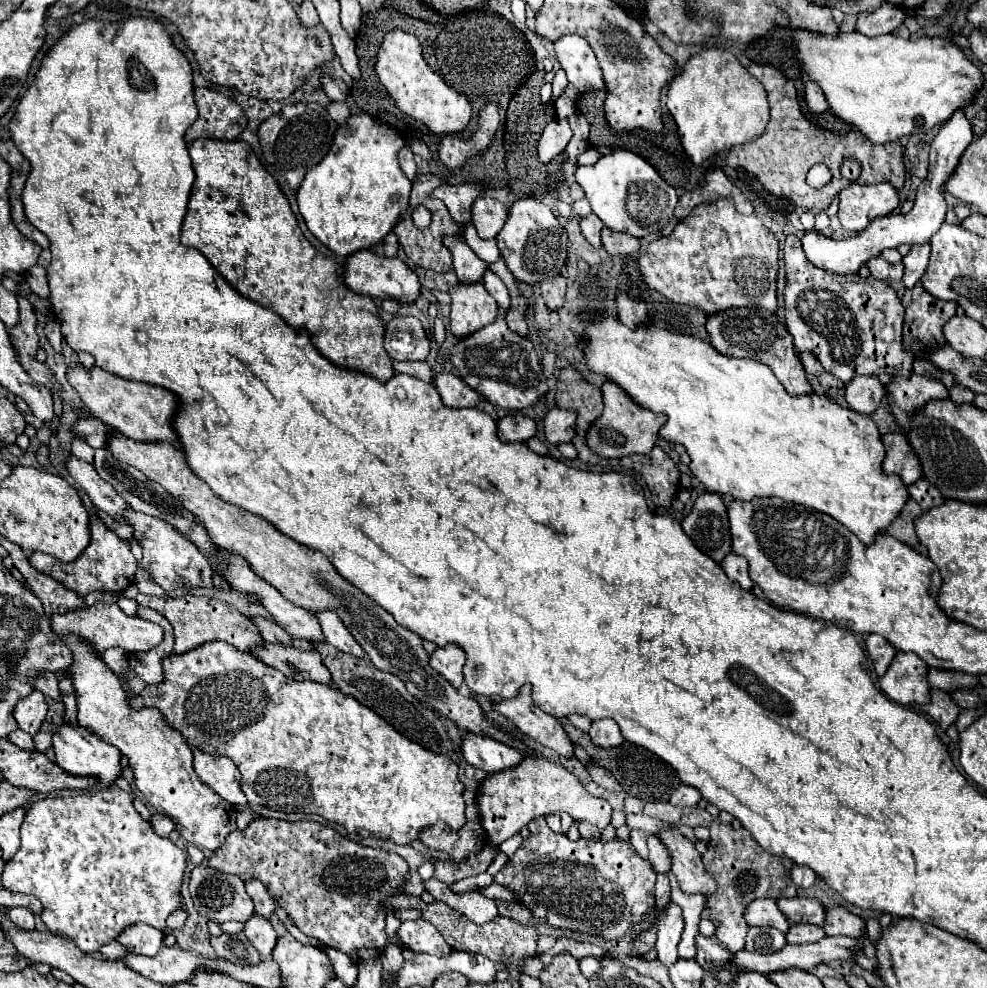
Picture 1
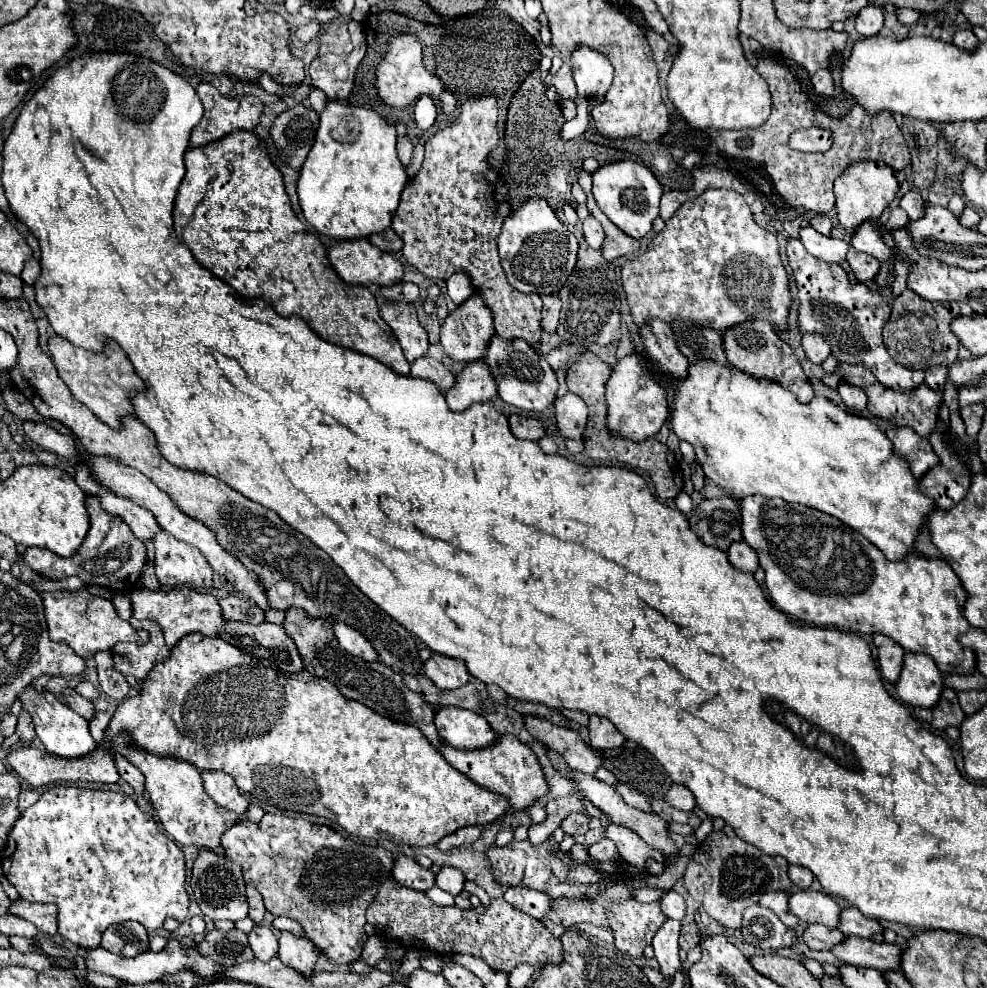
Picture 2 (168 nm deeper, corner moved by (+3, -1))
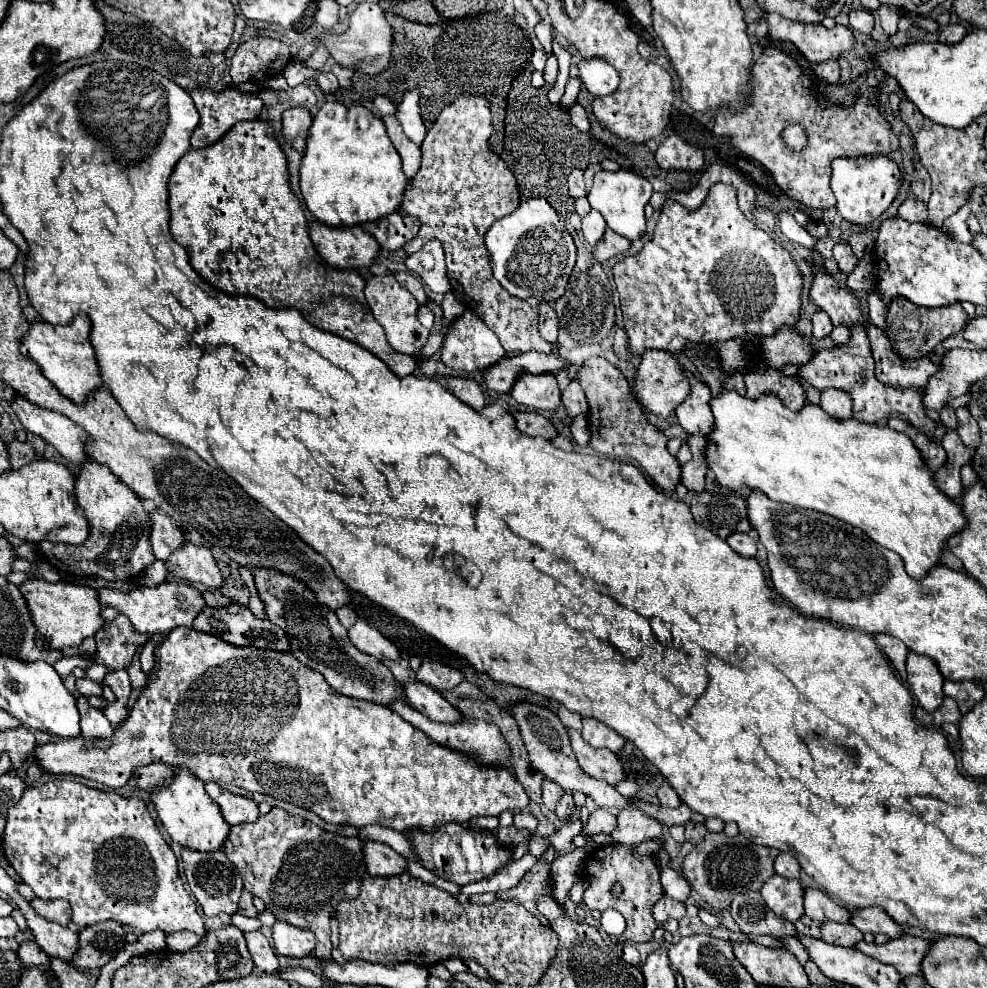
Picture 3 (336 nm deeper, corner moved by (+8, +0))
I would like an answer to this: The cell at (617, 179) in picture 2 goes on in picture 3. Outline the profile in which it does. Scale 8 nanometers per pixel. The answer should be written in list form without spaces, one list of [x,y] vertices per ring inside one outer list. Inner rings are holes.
[[[620,168],[618,172],[604,172],[604,170],[596,172],[592,190],[588,192],[590,206],[604,216],[608,228],[612,228],[620,236],[626,236],[628,240],[638,240],[646,232],[644,206],[648,204],[650,196],[652,196],[652,184],[626,168]]]

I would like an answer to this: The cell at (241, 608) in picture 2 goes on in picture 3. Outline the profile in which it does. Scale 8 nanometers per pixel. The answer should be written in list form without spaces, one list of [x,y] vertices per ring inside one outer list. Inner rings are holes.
[[[218,590],[216,592],[204,592],[202,594],[204,596],[204,600],[206,600],[206,606],[228,606],[228,604],[234,604],[234,600],[232,598],[228,598],[228,596],[224,596],[224,594],[220,594]]]

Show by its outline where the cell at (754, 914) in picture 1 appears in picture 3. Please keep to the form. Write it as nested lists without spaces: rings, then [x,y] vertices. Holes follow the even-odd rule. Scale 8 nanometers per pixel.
[[[782,876],[768,878],[760,890],[768,908],[786,922],[796,922],[804,914],[802,908],[802,886],[798,880],[788,880]]]

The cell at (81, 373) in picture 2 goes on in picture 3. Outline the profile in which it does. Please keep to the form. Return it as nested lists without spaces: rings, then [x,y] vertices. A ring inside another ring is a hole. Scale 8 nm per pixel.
[[[80,314],[70,322],[68,326],[50,326],[46,322],[32,324],[28,334],[22,342],[22,354],[28,354],[38,366],[42,368],[42,374],[74,404],[84,406],[88,396],[102,386],[98,360],[90,342],[90,318],[86,314]]]

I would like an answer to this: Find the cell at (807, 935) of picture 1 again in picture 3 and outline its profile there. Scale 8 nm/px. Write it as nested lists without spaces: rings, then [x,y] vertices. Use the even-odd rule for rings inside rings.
[[[826,922],[820,928],[820,940],[828,944],[838,944],[838,946],[854,946],[856,942],[862,940],[862,932],[850,924]]]

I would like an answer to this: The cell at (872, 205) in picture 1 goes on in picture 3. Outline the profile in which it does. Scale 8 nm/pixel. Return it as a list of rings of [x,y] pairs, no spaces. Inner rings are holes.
[[[860,156],[860,158],[838,158],[832,162],[832,192],[838,200],[838,214],[852,224],[874,222],[896,198],[900,190],[900,170],[888,156]]]

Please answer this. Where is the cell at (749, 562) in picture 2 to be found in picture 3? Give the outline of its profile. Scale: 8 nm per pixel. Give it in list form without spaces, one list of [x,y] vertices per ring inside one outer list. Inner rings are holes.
[[[732,534],[730,538],[726,538],[726,542],[736,554],[740,554],[744,558],[756,556],[756,542],[748,534]]]

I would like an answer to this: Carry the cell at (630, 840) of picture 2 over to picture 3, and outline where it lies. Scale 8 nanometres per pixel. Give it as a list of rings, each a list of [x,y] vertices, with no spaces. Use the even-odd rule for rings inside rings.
[[[598,808],[588,816],[584,832],[586,834],[612,834],[616,828],[618,828],[616,816],[610,810]]]

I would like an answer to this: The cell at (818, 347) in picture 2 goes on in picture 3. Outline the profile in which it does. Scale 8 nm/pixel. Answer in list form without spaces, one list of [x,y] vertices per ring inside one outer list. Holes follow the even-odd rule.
[[[822,310],[814,312],[814,316],[812,316],[812,336],[818,338],[818,340],[822,340],[822,338],[826,338],[830,332],[832,332],[830,318],[826,318],[826,314],[822,314]]]

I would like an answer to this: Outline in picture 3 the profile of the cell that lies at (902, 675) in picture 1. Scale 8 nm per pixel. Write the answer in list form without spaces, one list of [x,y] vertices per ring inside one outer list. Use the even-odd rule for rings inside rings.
[[[908,652],[906,672],[908,672],[906,682],[914,698],[920,702],[924,710],[934,712],[942,704],[942,698],[944,698],[944,692],[942,692],[944,678],[938,666],[934,664],[934,660],[928,656]]]

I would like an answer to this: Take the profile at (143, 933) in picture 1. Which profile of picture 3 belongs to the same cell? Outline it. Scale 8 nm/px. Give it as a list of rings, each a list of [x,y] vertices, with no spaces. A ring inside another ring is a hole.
[[[112,920],[82,928],[78,932],[78,938],[80,938],[80,950],[72,962],[86,970],[102,968],[126,946],[124,926]]]

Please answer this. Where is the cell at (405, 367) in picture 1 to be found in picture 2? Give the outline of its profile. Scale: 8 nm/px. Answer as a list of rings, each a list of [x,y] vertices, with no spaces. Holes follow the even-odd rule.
[[[425,355],[419,357],[411,363],[411,377],[419,377],[419,379],[429,379],[433,381],[443,393],[447,393],[453,385],[455,385],[455,375],[437,359]]]

